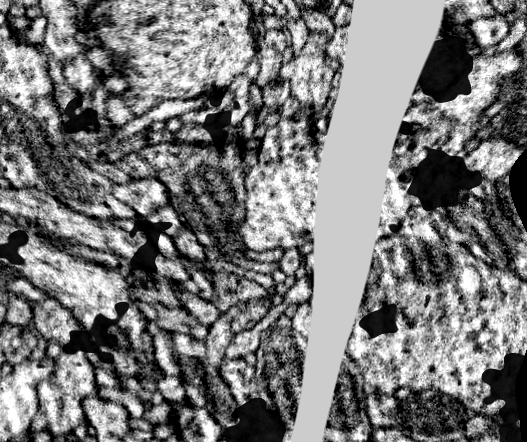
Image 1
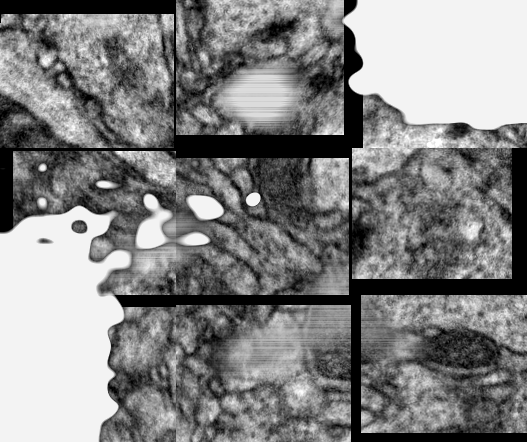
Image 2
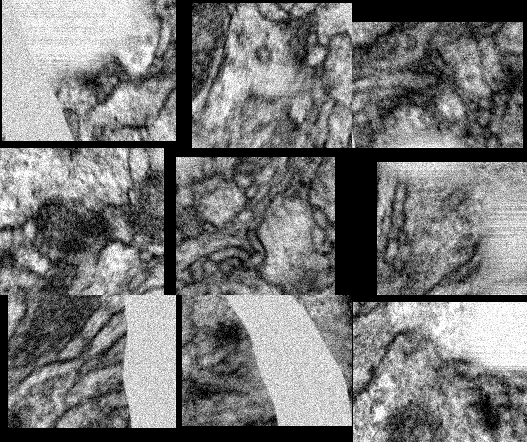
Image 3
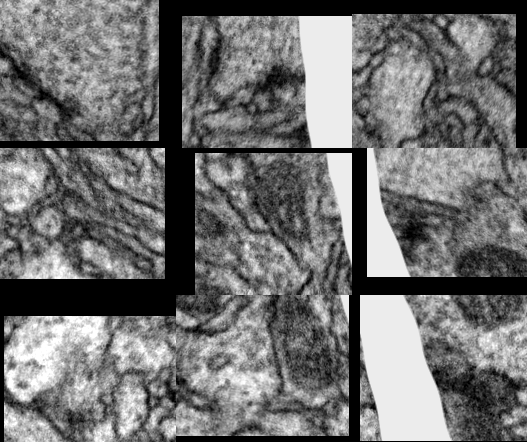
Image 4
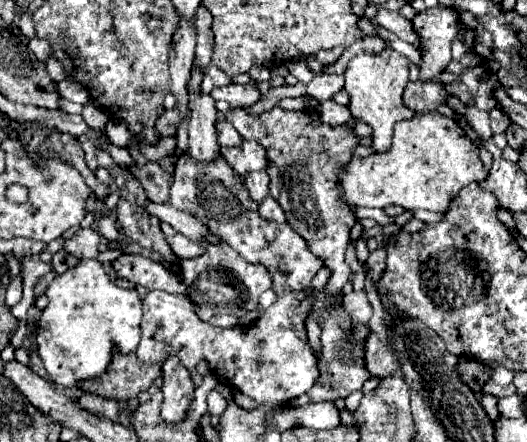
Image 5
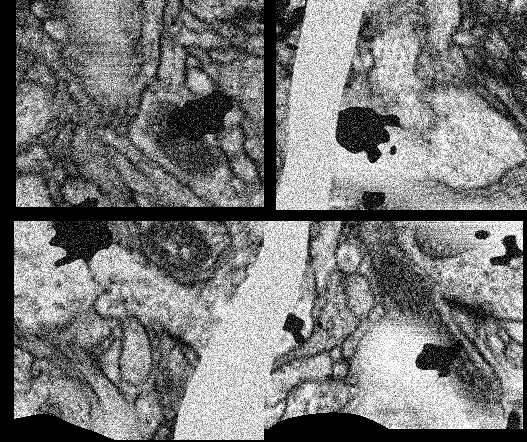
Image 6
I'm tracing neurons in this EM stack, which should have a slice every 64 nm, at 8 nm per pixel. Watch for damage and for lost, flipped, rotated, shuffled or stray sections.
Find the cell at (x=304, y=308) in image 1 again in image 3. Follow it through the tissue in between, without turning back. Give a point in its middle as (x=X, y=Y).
(x=138, y=160)

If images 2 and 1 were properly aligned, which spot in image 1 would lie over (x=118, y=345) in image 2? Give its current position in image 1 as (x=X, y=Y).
(x=40, y=410)

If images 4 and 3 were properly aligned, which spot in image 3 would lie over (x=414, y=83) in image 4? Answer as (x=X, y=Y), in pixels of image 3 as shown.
(x=278, y=240)

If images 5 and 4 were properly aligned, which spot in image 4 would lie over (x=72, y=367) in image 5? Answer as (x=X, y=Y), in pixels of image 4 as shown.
(x=31, y=387)

